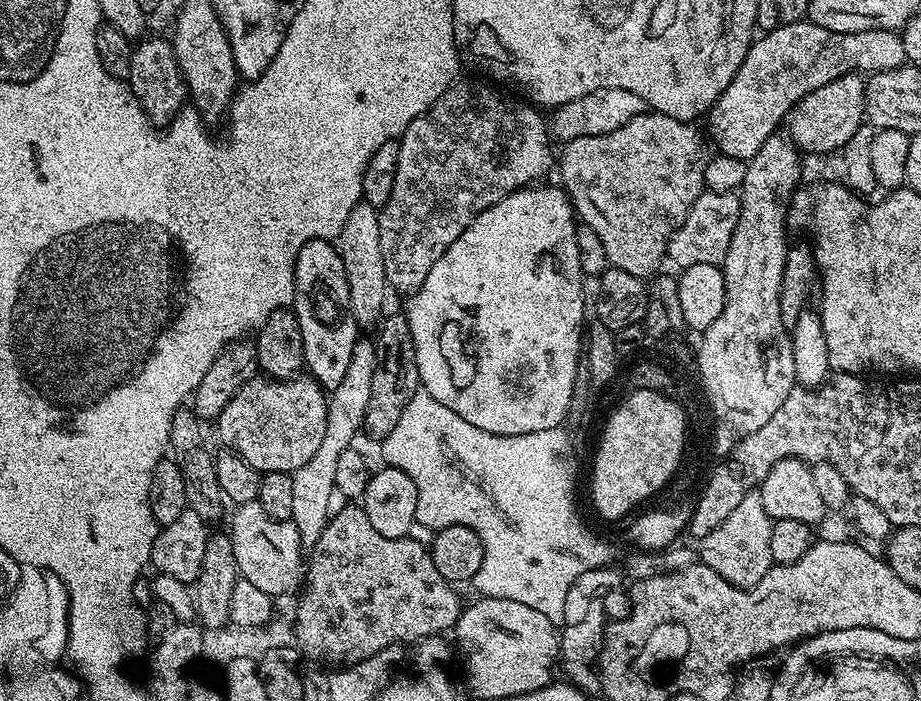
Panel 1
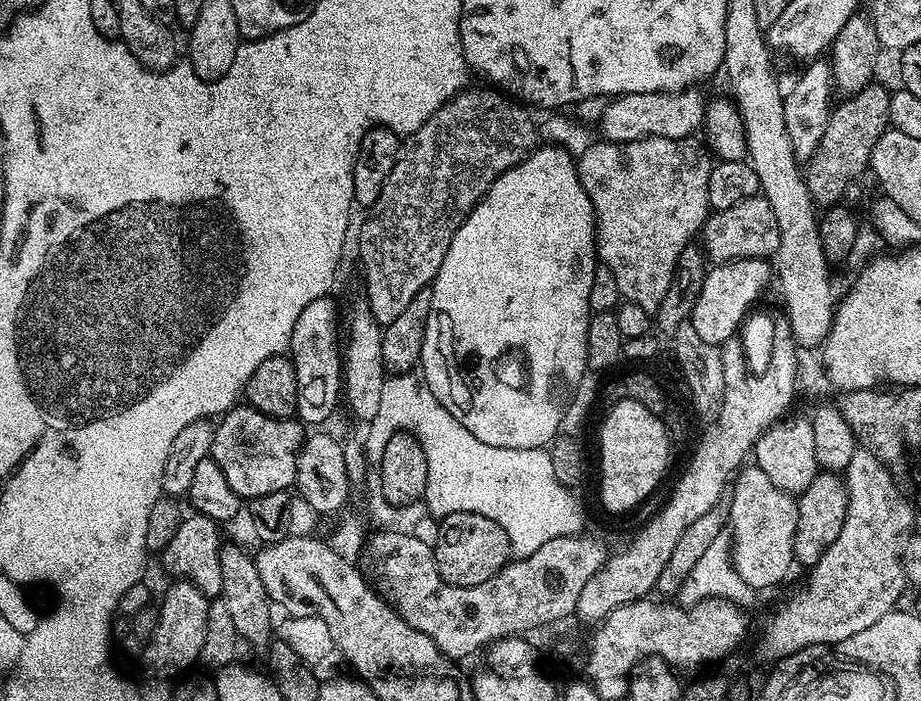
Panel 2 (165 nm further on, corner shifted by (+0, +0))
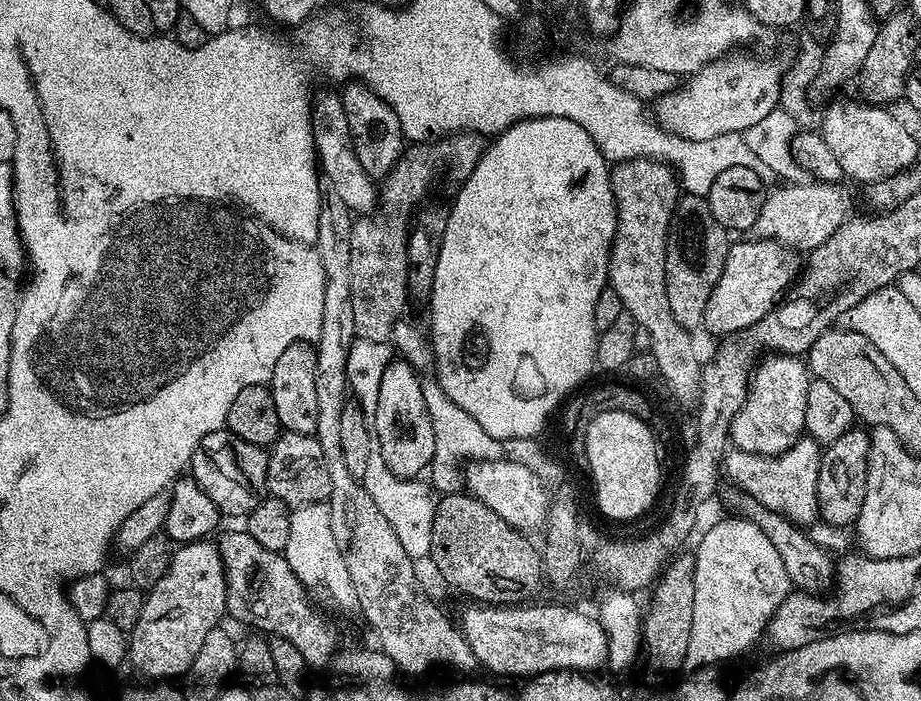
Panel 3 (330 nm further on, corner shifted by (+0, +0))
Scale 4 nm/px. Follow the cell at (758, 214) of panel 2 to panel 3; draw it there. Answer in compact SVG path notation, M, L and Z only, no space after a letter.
M821 182L773 187L764 197L758 222L754 222L751 235L758 240L776 240L797 253L810 253L813 248L826 242L846 219L844 196L838 189L835 183Z

